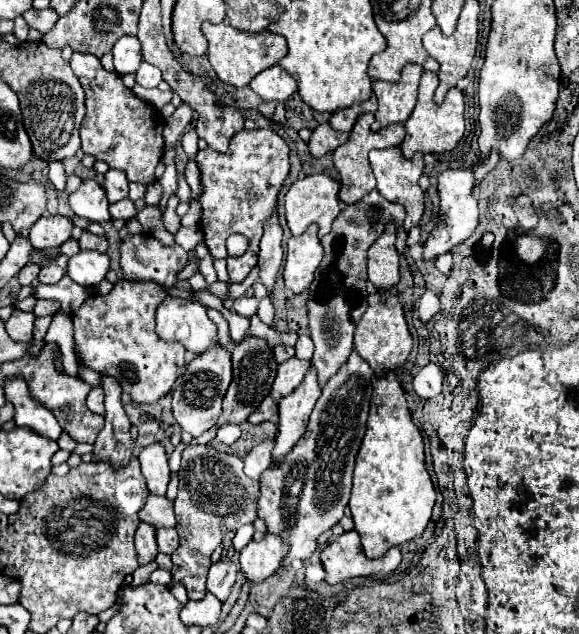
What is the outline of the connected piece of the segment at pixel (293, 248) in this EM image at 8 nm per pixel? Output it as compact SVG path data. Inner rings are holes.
M311 224L301 236L291 236L291 240L287 242L283 280L285 288L289 288L293 294L301 294L309 288L323 258L317 230L317 224Z

